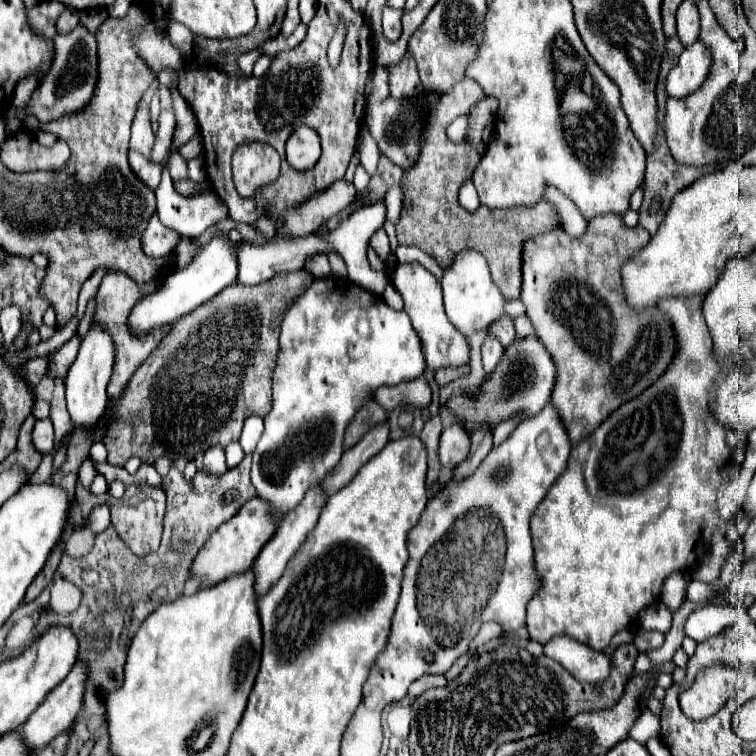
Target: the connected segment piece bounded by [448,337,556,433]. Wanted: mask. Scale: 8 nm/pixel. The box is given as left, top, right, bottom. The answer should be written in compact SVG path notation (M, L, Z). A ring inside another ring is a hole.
M530 337L530 339L522 339L522 341L516 339L516 343L504 353L500 367L492 375L488 375L488 379L482 385L482 393L478 397L458 395L458 397L450 399L448 411L458 421L462 421L462 425L468 429L468 433L474 433L482 425L492 425L492 423L498 425L500 421L508 419L516 411L524 413L524 417L532 417L550 401L554 377L556 377L554 363L552 363L548 351L544 349L544 345L538 341L538 337ZM524 365L526 365L526 373L528 373L526 379L522 379L522 375L520 375L520 369L524 369Z

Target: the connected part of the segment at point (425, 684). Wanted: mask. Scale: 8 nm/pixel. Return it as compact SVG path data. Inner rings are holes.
M424 675L424 677L416 679L410 685L410 697L418 697L418 695L422 695L424 691L428 691L432 687L446 687L446 685L448 685L448 679L446 677L440 677L440 675Z

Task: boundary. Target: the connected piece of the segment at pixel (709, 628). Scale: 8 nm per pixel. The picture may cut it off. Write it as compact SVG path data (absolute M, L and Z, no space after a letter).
M704 605L692 611L684 623L684 635L694 641L704 641L720 631L724 631L730 625L738 625L749 621L746 608L722 607L722 605Z

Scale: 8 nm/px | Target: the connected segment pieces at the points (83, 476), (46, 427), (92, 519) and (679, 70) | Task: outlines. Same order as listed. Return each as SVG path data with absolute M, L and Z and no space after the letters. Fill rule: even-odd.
M86 459L84 463L82 463L82 467L80 467L80 471L78 471L78 481L88 489L90 487L90 483L92 483L92 479L96 477L96 471L94 471L94 465Z
M50 419L36 421L36 423L34 423L32 445L34 445L34 449L40 451L42 455L48 453L48 451L54 447L54 429L52 429L52 421L50 421Z
M98 505L92 515L86 519L86 527L90 527L94 533L102 533L110 525L110 505Z
M696 41L692 47L686 47L678 63L670 69L666 77L666 95L682 99L694 93L708 77L710 65L712 65L710 53L700 41Z

